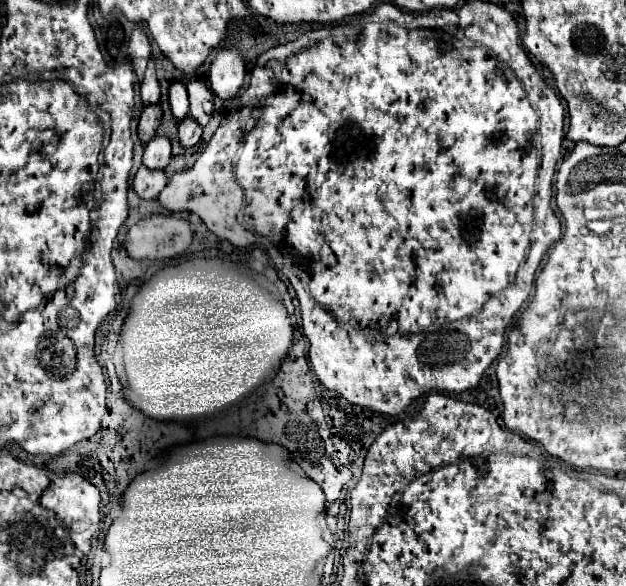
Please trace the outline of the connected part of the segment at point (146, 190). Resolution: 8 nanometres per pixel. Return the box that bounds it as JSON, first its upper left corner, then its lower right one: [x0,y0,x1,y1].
[133,165,167,201]

